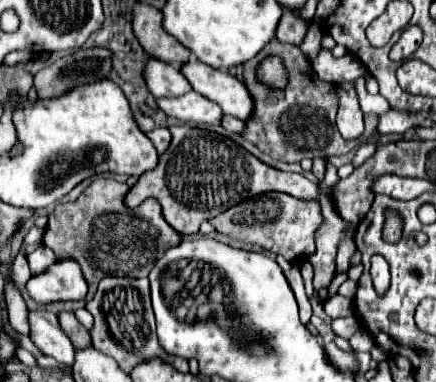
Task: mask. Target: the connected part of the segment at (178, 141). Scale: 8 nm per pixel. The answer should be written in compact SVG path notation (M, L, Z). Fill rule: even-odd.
M190 125L168 129L172 133L170 147L160 155L156 169L144 173L126 193L124 203L128 209L136 209L146 197L156 197L164 219L182 235L198 233L202 221L224 213L230 209L230 205L238 205L238 201L246 201L248 197L256 197L268 191L286 193L296 199L320 201L318 183L310 183L300 173L286 173L268 167L226 135Z

